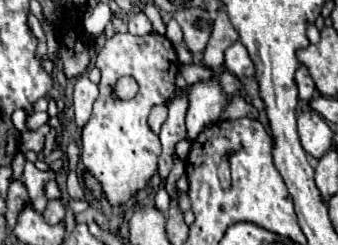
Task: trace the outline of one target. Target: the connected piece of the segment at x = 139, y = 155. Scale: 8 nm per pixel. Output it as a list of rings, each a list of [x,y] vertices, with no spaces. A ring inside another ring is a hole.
[[[150,32],[146,36],[114,34],[98,52],[96,66],[102,72],[98,84],[100,96],[94,102],[92,116],[82,128],[82,162],[100,182],[112,206],[124,204],[136,190],[142,190],[158,170],[160,140],[150,130],[146,118],[154,104],[170,104],[174,98],[174,80],[178,74],[178,56],[166,36]],[[122,76],[132,76],[140,90],[132,100],[112,96],[114,84]]]

